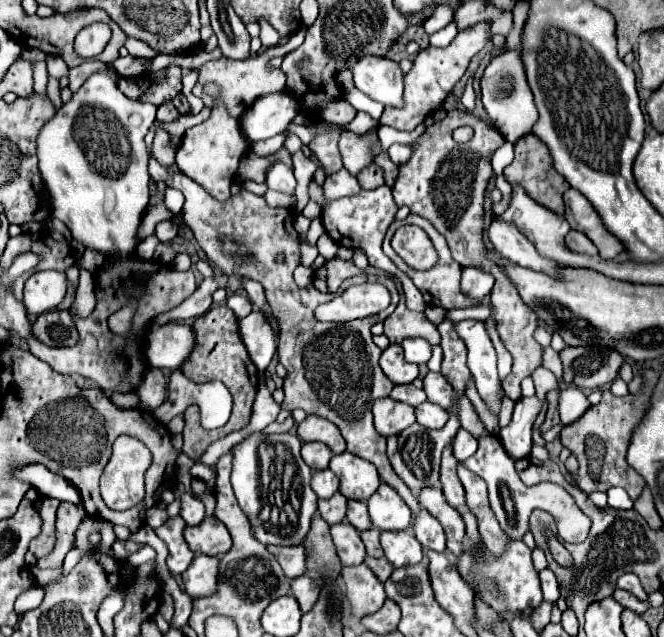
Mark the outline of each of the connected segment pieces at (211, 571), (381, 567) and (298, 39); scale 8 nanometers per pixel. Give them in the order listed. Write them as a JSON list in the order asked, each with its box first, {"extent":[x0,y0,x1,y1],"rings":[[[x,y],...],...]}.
[{"extent":[182,554,220,598],"rings":[[[198,554],[190,568],[182,574],[186,594],[190,598],[204,598],[216,592],[216,576],[218,576],[220,560],[214,556]]]},{"extent":[364,556,394,582],"rings":[[[368,556],[364,562],[370,566],[370,570],[372,570],[372,572],[376,574],[376,578],[380,578],[382,582],[386,582],[386,580],[390,578],[392,570],[394,570],[394,566],[392,566],[386,558],[378,558],[378,560],[376,560],[376,558],[370,558],[370,556]]]},{"extent":[192,26,306,116],"rings":[[[300,26],[292,36],[290,40],[284,44],[284,46],[274,46],[274,48],[268,48],[266,52],[262,54],[256,54],[256,56],[250,56],[248,60],[228,60],[228,58],[218,58],[218,60],[210,60],[208,64],[200,66],[200,78],[198,78],[198,84],[194,86],[192,94],[202,98],[204,104],[208,108],[212,108],[216,104],[216,98],[212,96],[206,96],[204,94],[204,84],[208,82],[214,82],[218,84],[220,88],[220,102],[224,102],[224,106],[228,108],[228,114],[232,116],[242,116],[246,112],[246,108],[250,108],[254,104],[254,100],[258,100],[260,96],[266,96],[268,92],[280,92],[286,88],[286,74],[282,70],[266,70],[266,62],[274,56],[284,56],[288,54],[290,50],[298,48],[302,42],[304,42],[304,36],[306,36],[306,28]]]}]

